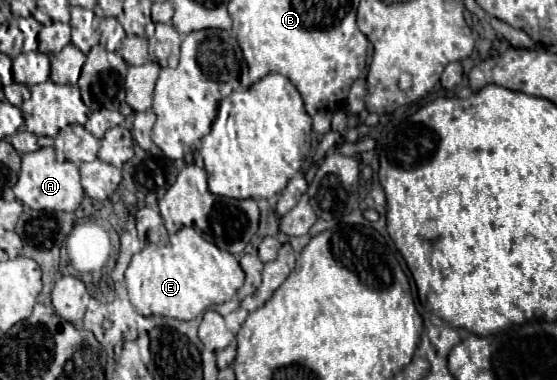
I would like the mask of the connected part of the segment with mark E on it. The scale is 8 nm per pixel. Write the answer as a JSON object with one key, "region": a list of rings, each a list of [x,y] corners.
{"region":[[[192,227],[174,233],[172,243],[166,247],[146,245],[132,257],[126,269],[126,289],[140,315],[162,315],[182,321],[196,319],[208,307],[234,299],[242,285],[244,271],[238,259],[204,241]]]}

